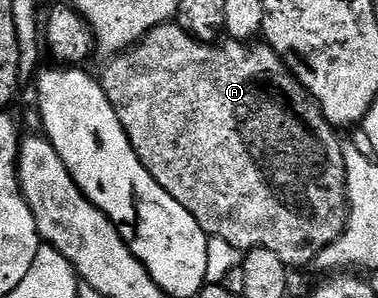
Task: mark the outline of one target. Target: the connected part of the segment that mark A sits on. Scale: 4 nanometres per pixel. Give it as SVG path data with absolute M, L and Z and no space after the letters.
M176 24L157 26L149 30L140 41L135 42L128 50L115 54L100 73L100 81L104 92L108 96L108 104L116 108L116 116L144 168L176 200L176 204L184 204L188 212L200 224L202 231L208 236L228 240L240 251L268 248L268 252L276 252L280 260L288 268L294 266L307 266L324 252L345 230L348 203L346 195L346 168L343 154L344 142L337 138L335 127L322 115L317 102L311 100L306 89L300 85L290 73L286 65L280 60L278 53L268 45L247 45L245 42L222 40L217 44L208 42L195 42L188 32L184 32Z

